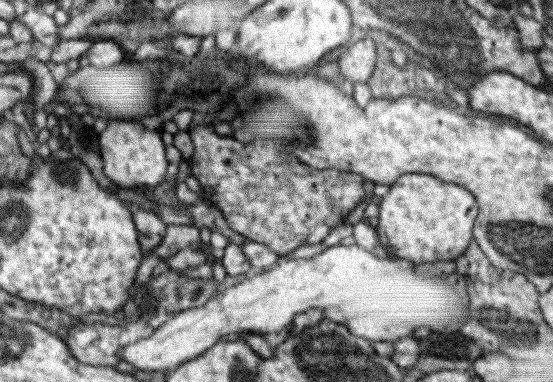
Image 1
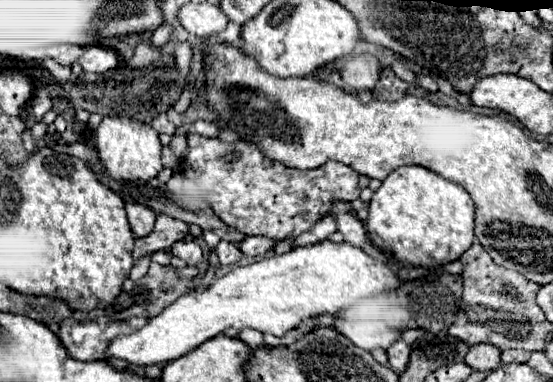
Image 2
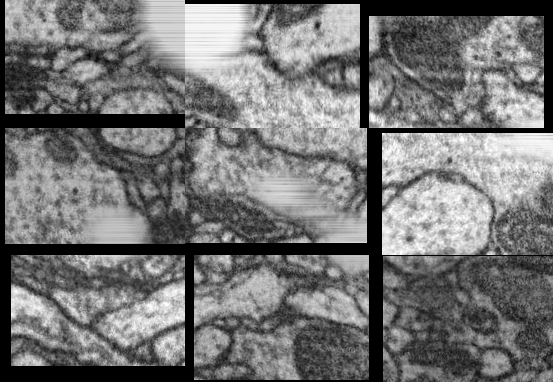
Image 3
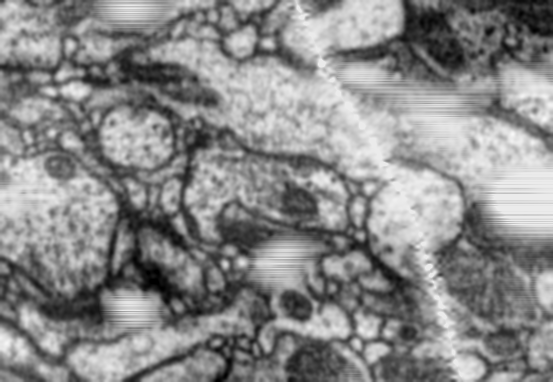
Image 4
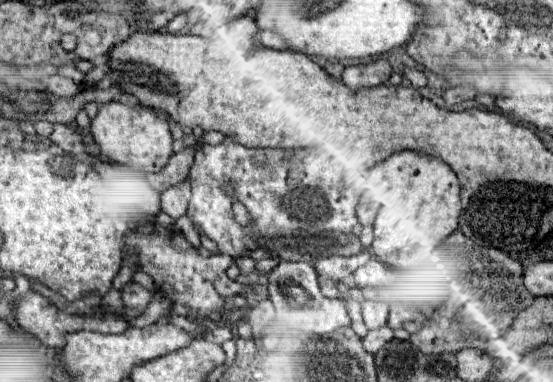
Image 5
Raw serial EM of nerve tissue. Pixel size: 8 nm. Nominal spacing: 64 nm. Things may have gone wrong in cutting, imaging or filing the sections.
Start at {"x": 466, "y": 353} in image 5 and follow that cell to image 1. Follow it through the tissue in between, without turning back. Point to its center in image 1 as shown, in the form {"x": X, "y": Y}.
{"x": 494, "y": 369}

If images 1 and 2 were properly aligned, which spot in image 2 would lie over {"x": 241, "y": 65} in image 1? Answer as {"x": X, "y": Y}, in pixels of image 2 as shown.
{"x": 238, "y": 66}

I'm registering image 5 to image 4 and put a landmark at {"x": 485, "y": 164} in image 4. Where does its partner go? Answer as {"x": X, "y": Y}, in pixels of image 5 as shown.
{"x": 483, "y": 159}

